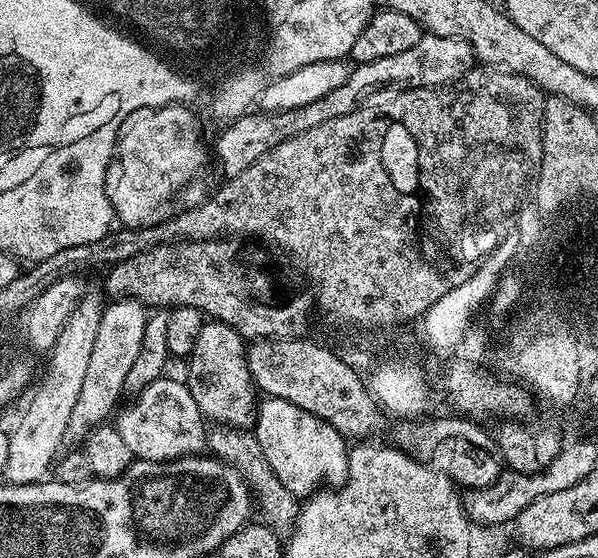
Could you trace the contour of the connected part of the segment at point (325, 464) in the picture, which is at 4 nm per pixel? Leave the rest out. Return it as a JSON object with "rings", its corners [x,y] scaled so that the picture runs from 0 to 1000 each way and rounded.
{"rings":[[[440,713],[428,729],[421,774],[441,805],[443,824],[482,880],[497,891],[517,891],[540,869],[564,876],[582,848],[580,789],[548,754],[488,726],[488,719]]]}

